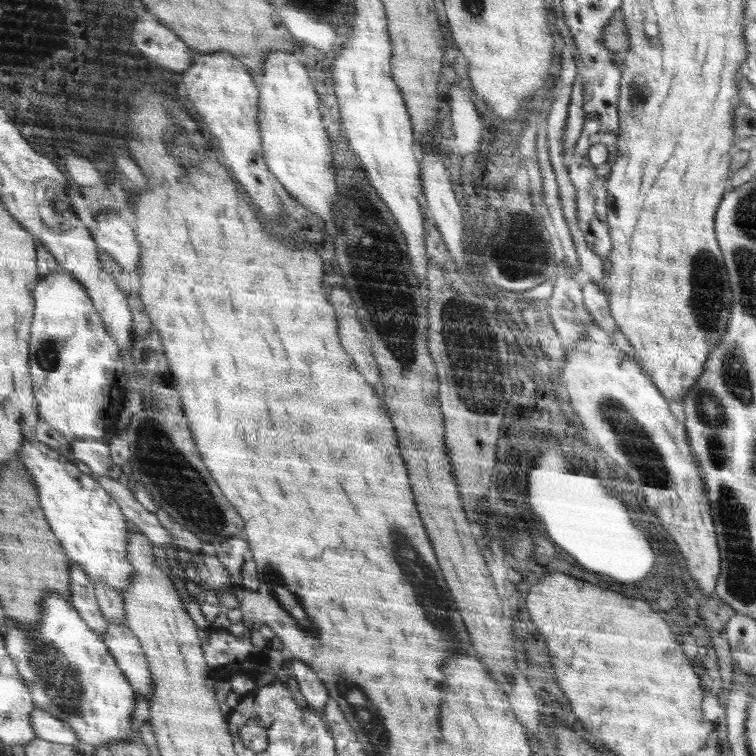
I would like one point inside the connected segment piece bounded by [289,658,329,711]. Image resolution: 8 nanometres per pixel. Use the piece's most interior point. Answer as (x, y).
(316, 695)

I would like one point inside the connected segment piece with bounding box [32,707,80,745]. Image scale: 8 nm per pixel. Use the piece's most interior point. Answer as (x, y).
(48, 726)

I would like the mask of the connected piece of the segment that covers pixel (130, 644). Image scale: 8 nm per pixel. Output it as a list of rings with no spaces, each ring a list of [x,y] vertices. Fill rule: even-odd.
[[[110,622],[110,630],[104,636],[111,653],[115,655],[119,665],[125,670],[136,692],[152,699],[156,692],[154,673],[150,659],[144,650],[141,640],[128,624]]]

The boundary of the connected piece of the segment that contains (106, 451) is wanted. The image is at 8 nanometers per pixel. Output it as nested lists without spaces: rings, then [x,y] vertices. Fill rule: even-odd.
[[[86,438],[72,444],[72,457],[95,476],[108,476],[114,468],[109,441]]]

